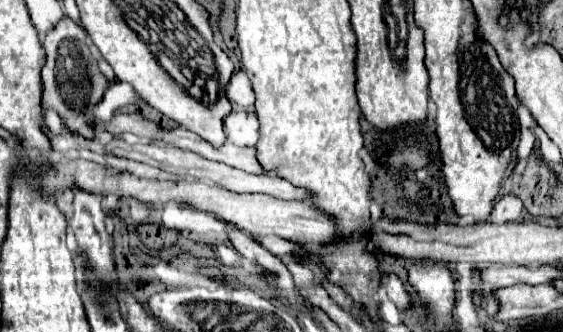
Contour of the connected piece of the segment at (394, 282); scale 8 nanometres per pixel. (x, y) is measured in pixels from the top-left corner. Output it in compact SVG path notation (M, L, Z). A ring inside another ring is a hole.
M382 274L380 276L380 288L384 288L386 296L396 304L400 312L408 312L412 308L412 296L406 290L404 282L396 274Z

